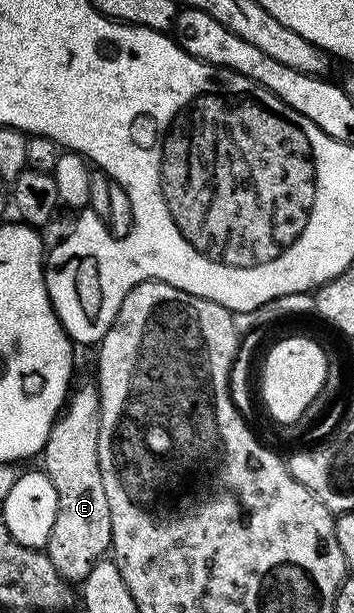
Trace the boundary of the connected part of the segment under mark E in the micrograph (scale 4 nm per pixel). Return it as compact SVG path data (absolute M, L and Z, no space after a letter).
M96 382L79 383L68 396L67 410L58 414L43 452L43 470L57 494L55 525L51 525L51 537L44 550L51 565L71 585L84 582L113 542L111 509L107 509L107 493L103 493L103 473L99 473L101 398Z

